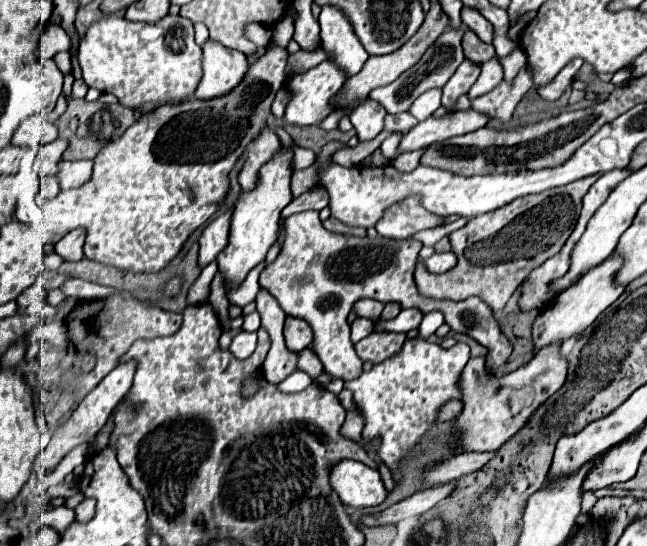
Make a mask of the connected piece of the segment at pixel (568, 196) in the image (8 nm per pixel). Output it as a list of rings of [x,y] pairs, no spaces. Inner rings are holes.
[[[593,174],[567,186],[517,198],[499,210],[473,218],[461,230],[451,232],[449,242],[451,252],[457,256],[457,266],[443,274],[431,274],[423,268],[423,264],[417,264],[415,282],[419,292],[427,298],[455,302],[469,296],[479,296],[491,306],[493,312],[503,310],[527,274],[549,256],[555,256],[567,242],[579,220],[581,200],[599,176],[601,174]]]

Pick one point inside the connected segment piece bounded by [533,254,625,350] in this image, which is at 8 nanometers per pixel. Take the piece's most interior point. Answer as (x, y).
(574, 309)

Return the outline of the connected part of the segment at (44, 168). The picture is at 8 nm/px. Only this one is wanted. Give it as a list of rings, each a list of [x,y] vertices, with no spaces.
[[[57,138],[49,144],[43,144],[39,148],[39,154],[37,154],[37,160],[35,160],[35,174],[39,178],[45,178],[45,176],[55,176],[59,172],[59,164],[61,164],[61,156],[63,152],[67,150],[67,140],[63,138]]]

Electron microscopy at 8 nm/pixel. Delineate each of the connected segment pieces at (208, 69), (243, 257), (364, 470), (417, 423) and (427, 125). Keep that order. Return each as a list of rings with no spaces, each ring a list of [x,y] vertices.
[[[207,40],[203,46],[203,78],[195,90],[195,98],[213,100],[225,96],[245,78],[247,70],[247,56]]]
[[[283,146],[259,170],[259,178],[257,178],[255,188],[247,190],[247,192],[243,190],[241,196],[237,198],[237,204],[235,204],[235,210],[233,210],[233,218],[231,218],[229,244],[217,256],[219,270],[223,272],[223,278],[229,282],[229,288],[239,286],[245,280],[247,272],[251,268],[255,268],[261,260],[265,260],[267,250],[277,240],[281,210],[293,200],[291,186],[289,186],[291,184],[291,174],[293,174],[293,148],[291,146]]]
[[[355,460],[339,462],[331,470],[331,486],[339,494],[341,502],[351,508],[379,506],[387,498],[379,472]]]
[[[413,338],[403,344],[403,352],[381,364],[375,364],[371,370],[361,372],[359,378],[345,382],[345,388],[353,392],[357,408],[365,414],[363,440],[381,440],[375,460],[383,462],[395,482],[401,480],[399,462],[405,452],[413,450],[415,444],[427,434],[427,430],[437,422],[439,410],[449,400],[461,400],[459,378],[467,360],[470,348],[463,342],[457,342],[453,348],[441,348],[439,344],[427,342],[423,338]]]
[[[473,108],[469,110],[455,110],[451,114],[445,114],[441,118],[427,118],[419,122],[415,128],[411,128],[399,146],[399,152],[411,152],[419,148],[427,148],[431,144],[443,142],[453,136],[461,136],[467,132],[473,132],[477,128],[487,126],[491,118],[487,114],[481,114]]]

